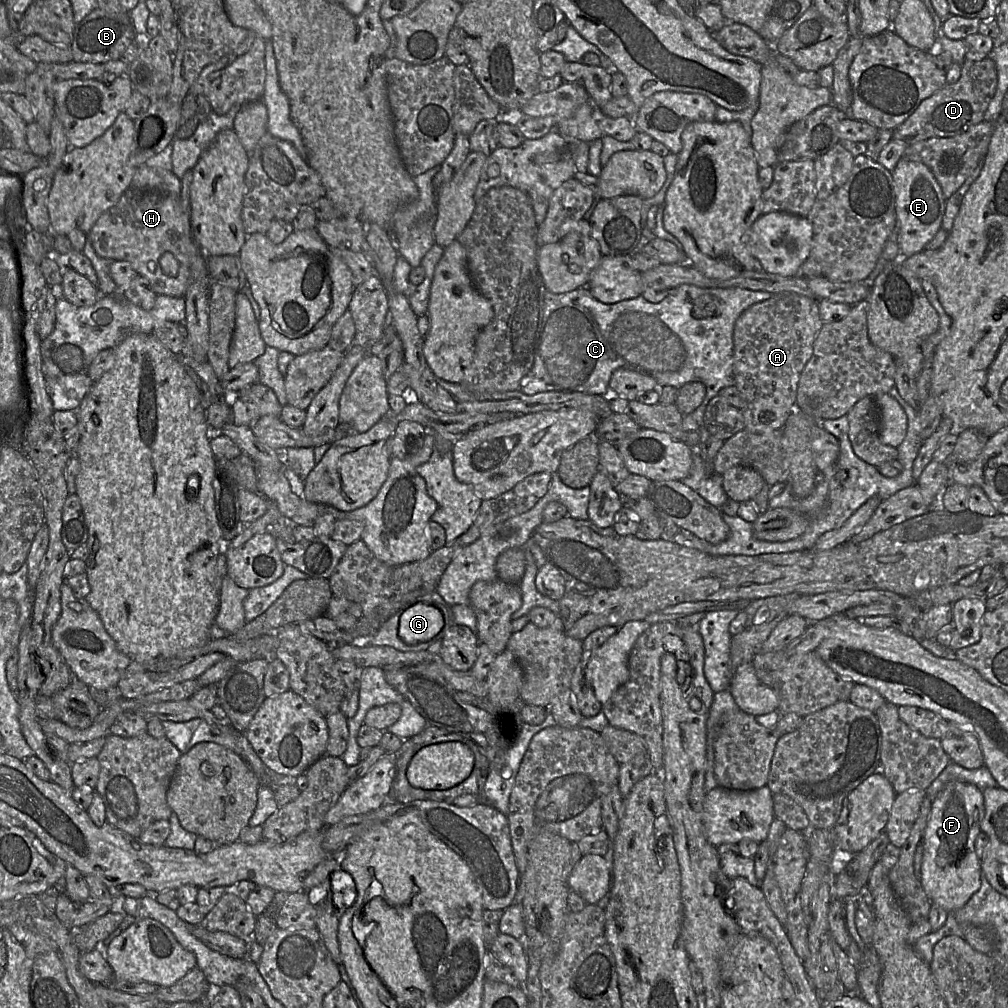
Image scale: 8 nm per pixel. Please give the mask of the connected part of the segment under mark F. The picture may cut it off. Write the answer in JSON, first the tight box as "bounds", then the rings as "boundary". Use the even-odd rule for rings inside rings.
{"bounds":[920,783,984,913],"boundary":[[[948,783],[932,801],[921,843],[920,881],[930,902],[947,913],[963,908],[981,886],[981,862],[975,851],[975,840],[984,814],[982,790],[972,784]]]}

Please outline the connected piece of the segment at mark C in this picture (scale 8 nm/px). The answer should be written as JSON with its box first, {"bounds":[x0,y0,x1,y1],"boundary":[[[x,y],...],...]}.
{"bounds":[520,284,773,427],"boundary":[[[683,284],[673,289],[661,302],[648,302],[642,295],[629,300],[620,301],[613,304],[604,304],[595,299],[587,287],[575,289],[573,291],[561,294],[555,294],[546,291],[544,297],[544,313],[542,318],[542,330],[537,350],[535,354],[534,365],[531,371],[521,380],[520,389],[524,394],[534,395],[540,392],[560,391],[560,392],[579,392],[597,395],[610,395],[609,382],[613,372],[619,368],[636,371],[642,374],[650,375],[657,381],[659,387],[672,386],[678,390],[689,382],[702,382],[706,387],[705,397],[698,408],[692,412],[692,417],[698,421],[700,427],[704,427],[704,413],[710,400],[714,398],[720,390],[725,387],[735,385],[733,374],[733,331],[737,318],[750,306],[771,298],[773,294],[764,291],[754,291],[740,287],[730,288],[711,288],[704,289],[690,284]]]}

